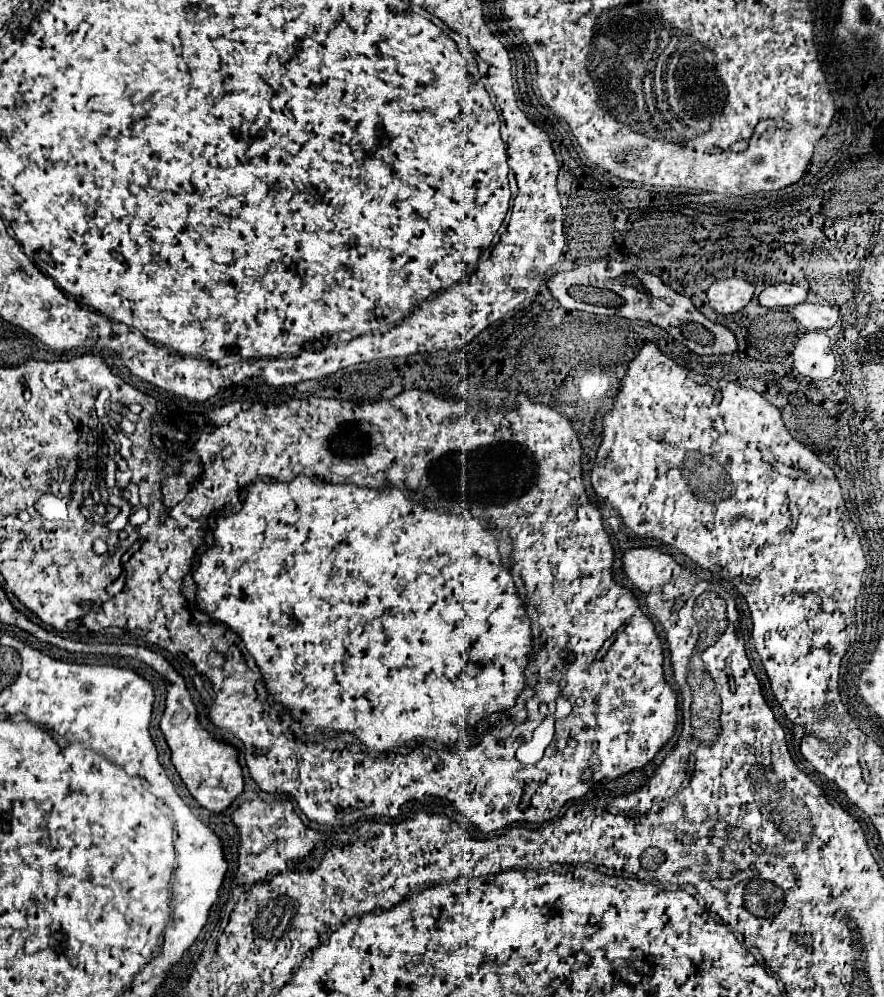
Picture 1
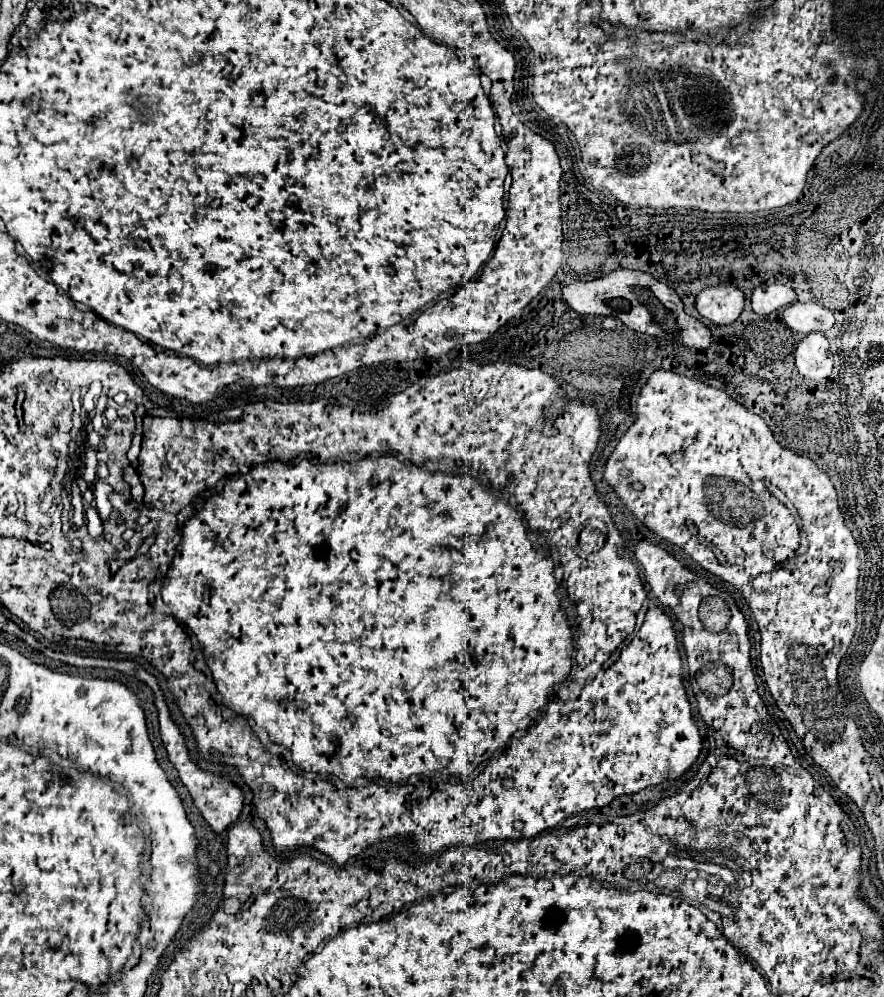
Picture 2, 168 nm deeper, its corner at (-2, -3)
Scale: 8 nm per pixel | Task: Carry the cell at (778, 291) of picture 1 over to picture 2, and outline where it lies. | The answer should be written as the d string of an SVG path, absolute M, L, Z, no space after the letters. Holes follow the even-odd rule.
M786 285L756 287L750 297L750 307L758 315L770 315L772 311L790 305L794 299L796 299L796 293Z

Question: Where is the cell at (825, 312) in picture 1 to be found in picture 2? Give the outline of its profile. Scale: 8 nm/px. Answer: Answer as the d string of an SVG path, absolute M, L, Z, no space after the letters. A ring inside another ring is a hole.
M792 303L784 309L782 321L794 333L812 333L812 331L828 331L834 325L834 315L818 303Z

